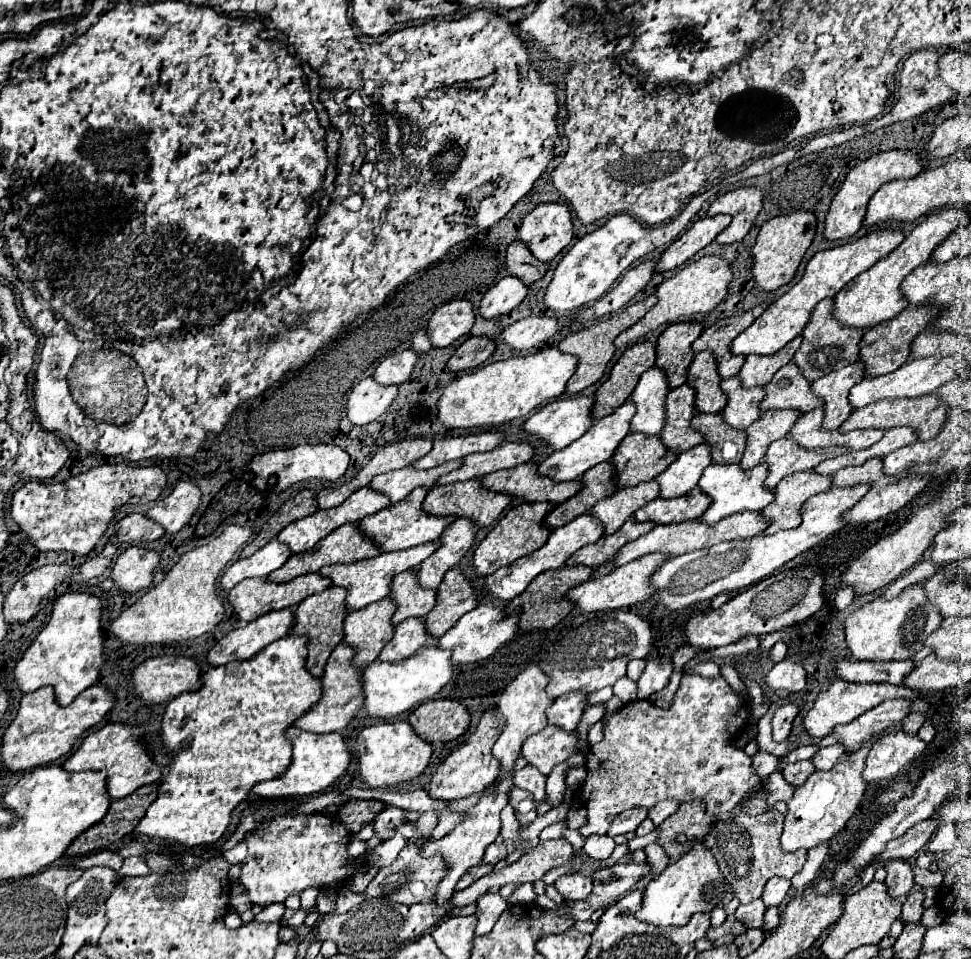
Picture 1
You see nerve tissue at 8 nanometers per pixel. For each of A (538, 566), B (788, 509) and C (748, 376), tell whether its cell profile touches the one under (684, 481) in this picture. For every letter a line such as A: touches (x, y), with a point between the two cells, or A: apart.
A: apart
B: apart
C: apart

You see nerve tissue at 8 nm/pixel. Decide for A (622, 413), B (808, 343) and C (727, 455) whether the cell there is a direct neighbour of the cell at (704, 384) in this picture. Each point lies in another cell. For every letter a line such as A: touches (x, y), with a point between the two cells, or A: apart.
A: apart
B: apart
C: touches (708, 413)

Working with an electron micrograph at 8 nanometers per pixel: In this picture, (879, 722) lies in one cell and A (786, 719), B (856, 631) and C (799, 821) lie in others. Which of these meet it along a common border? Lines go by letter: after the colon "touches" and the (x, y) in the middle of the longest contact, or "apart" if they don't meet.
A: apart
B: apart
C: touches (864, 742)

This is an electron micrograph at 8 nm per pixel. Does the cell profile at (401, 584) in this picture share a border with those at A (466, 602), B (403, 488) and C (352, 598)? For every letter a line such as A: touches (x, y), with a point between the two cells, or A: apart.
A: touches (433, 605)
B: apart
C: touches (394, 576)

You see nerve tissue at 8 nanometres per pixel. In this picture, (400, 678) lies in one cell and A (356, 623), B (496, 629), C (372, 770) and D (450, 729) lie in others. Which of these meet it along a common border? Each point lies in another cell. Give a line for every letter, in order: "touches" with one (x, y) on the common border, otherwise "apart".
A: touches (369, 663)
B: touches (450, 654)
C: touches (386, 720)
D: touches (423, 701)

